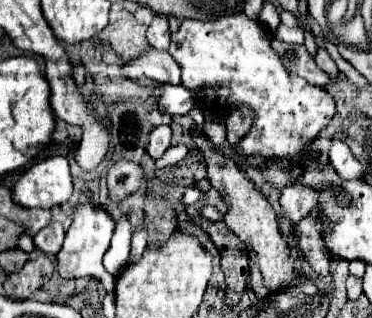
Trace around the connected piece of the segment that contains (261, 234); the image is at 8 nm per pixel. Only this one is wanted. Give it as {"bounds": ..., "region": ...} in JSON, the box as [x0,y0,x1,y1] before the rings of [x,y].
{"bounds":[191,131,297,299],"region":[[[193,131],[191,135],[195,147],[203,153],[205,157],[205,165],[207,165],[207,177],[211,181],[211,185],[221,191],[221,195],[225,195],[225,201],[229,205],[229,211],[225,213],[223,221],[227,223],[227,227],[247,245],[247,253],[251,257],[251,289],[255,291],[255,295],[261,299],[273,291],[279,291],[281,287],[287,287],[295,281],[297,271],[295,271],[295,263],[289,255],[289,247],[283,241],[283,235],[279,233],[279,223],[277,223],[277,215],[273,211],[273,207],[269,205],[267,197],[255,187],[255,183],[251,183],[245,175],[245,171],[229,157],[225,157],[223,153],[219,153],[215,149],[215,145],[205,139],[205,135],[201,131]]]}

